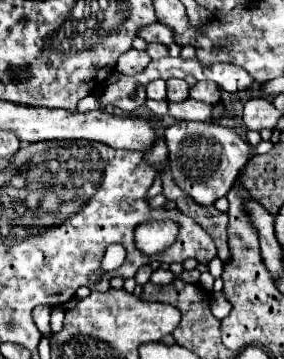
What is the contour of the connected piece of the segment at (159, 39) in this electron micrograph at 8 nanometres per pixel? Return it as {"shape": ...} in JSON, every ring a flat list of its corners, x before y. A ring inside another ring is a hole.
{"shape":[[159,23,145,25,143,29,139,29,137,37,145,39,147,43,163,43,163,45,169,45,169,43,175,41,175,39,171,37,171,31,169,31,165,25,159,25]]}

